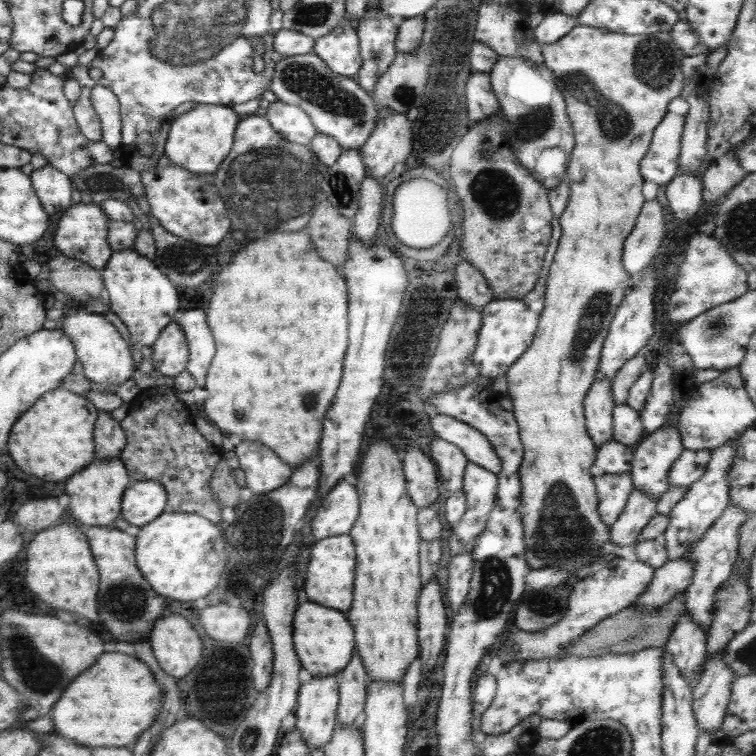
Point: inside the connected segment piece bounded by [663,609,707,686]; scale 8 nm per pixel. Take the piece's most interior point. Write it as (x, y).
(687, 643)

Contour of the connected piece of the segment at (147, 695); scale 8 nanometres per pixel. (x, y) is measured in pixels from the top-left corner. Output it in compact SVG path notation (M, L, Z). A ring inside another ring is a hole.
M104 652L88 672L82 672L56 700L49 714L55 731L82 746L114 746L134 744L148 730L162 710L164 690L156 684L150 667L135 656Z

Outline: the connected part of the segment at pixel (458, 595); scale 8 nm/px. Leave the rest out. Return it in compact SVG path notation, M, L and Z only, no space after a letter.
M464 553L453 556L448 566L448 592L446 598L450 603L450 610L457 612L464 603L470 590L472 580L472 555Z

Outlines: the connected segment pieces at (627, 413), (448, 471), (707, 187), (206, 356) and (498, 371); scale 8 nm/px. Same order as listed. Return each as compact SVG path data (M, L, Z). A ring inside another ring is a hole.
M615 403L613 408L613 439L634 448L647 433L639 412L627 403Z
M434 436L430 444L430 458L440 474L439 480L450 493L463 488L463 474L469 460L458 446Z
M736 149L720 156L703 173L702 197L704 197L704 202L708 200L714 202L718 198L726 197L728 191L741 183L747 174L737 157Z
M198 308L183 310L176 316L176 323L180 323L188 341L189 357L185 369L202 388L212 358L217 353L206 313Z
M493 298L480 309L482 324L473 359L481 374L493 380L497 376L504 376L508 368L514 365L532 344L539 323L539 314L530 310L521 299Z

